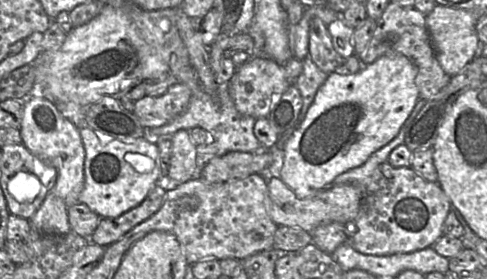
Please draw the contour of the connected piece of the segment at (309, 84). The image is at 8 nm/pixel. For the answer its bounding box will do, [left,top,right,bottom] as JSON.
[294,56,328,125]

